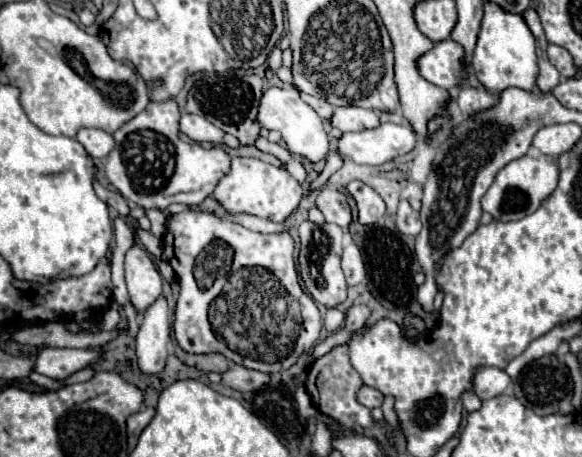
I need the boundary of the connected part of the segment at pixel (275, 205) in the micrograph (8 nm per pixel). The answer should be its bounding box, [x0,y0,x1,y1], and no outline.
[213,158,303,224]

